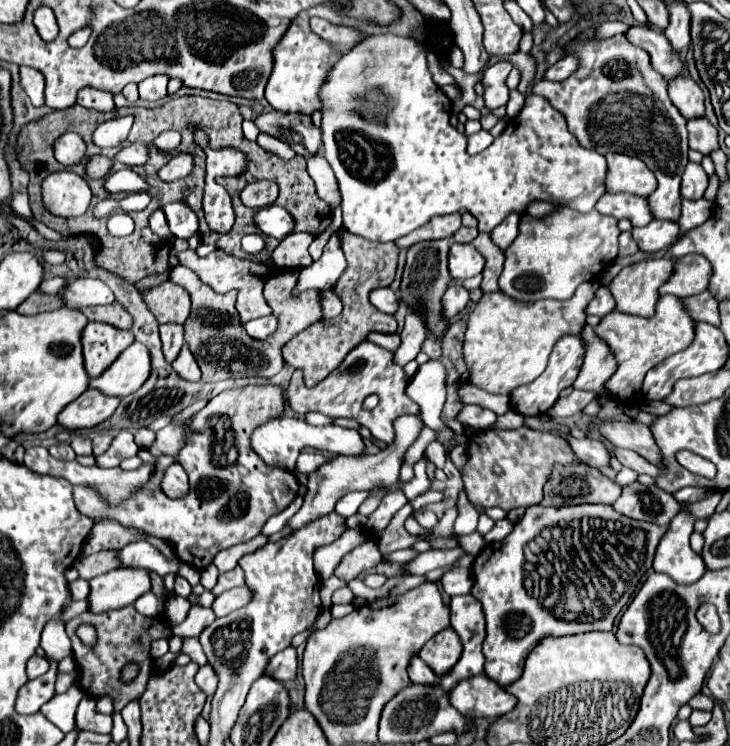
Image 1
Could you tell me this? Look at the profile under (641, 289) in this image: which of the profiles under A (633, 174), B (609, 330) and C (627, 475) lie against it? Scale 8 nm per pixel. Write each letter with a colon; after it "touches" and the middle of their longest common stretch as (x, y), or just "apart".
A: apart
B: touches (640, 315)
C: apart

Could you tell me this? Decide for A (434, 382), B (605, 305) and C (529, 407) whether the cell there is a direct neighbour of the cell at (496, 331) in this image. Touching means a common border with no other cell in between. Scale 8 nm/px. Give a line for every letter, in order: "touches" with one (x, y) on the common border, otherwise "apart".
A: apart
B: touches (590, 301)
C: touches (547, 362)

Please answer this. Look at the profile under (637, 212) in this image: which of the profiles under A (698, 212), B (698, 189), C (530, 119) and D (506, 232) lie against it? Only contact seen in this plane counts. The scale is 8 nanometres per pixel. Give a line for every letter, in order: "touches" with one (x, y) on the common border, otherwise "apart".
A: apart
B: apart
C: touches (599, 198)
D: apart

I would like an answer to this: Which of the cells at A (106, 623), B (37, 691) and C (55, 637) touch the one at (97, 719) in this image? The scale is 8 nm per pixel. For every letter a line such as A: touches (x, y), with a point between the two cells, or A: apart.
A: touches (90, 696)
B: apart
C: apart

